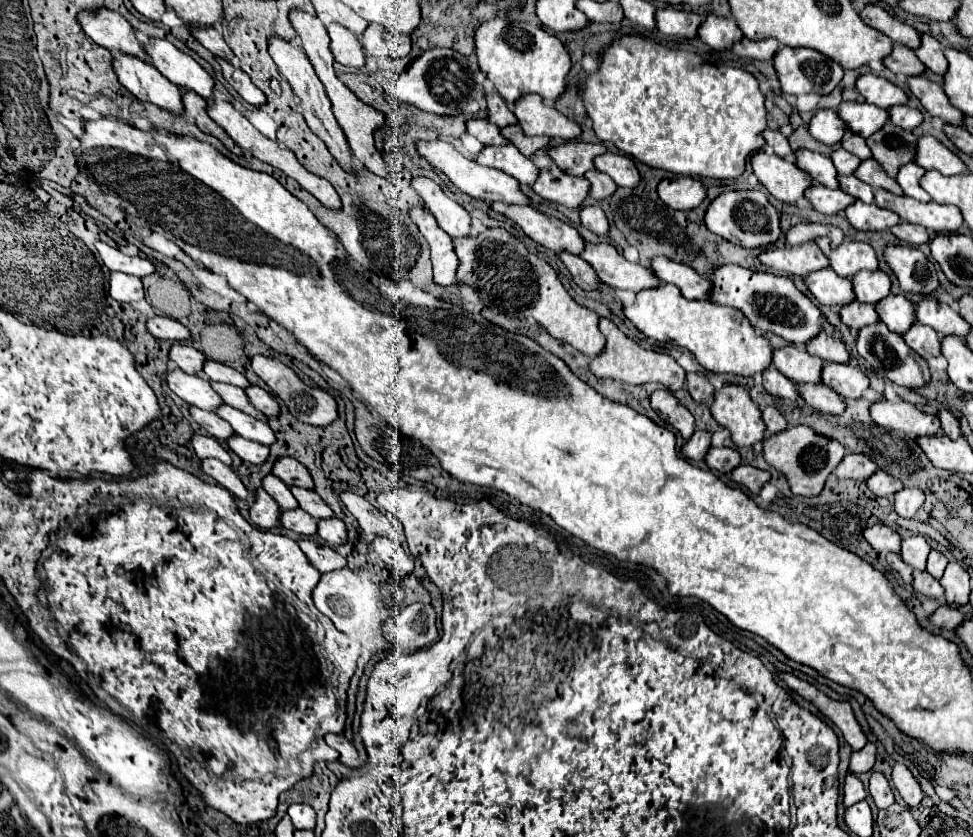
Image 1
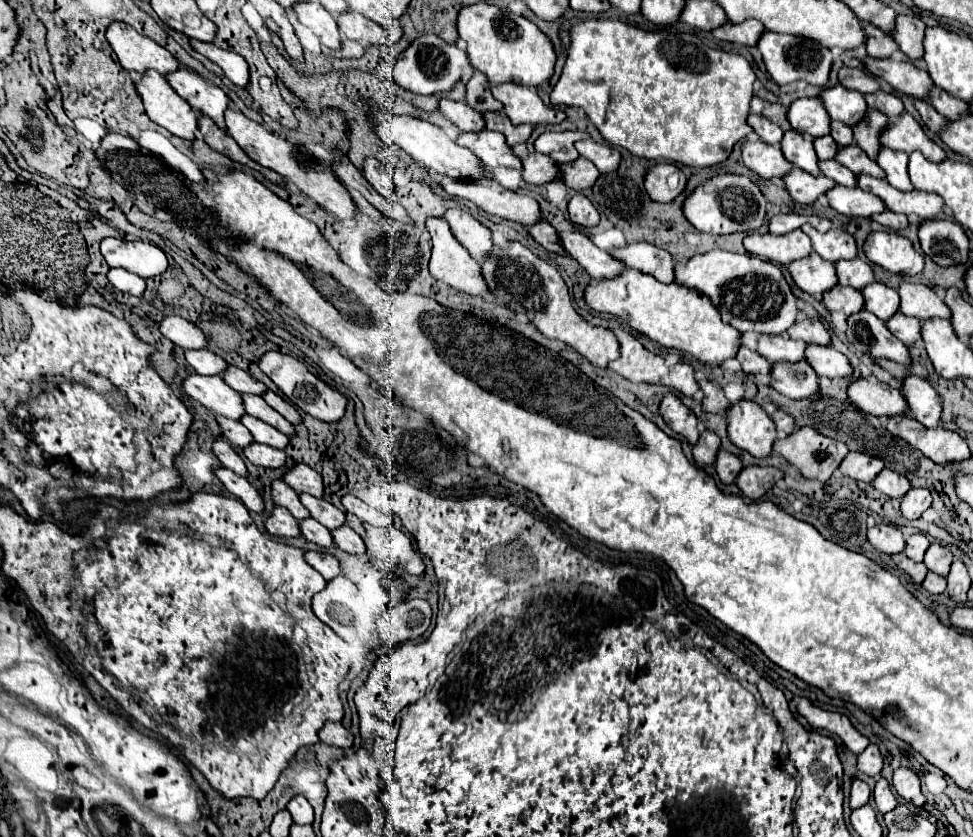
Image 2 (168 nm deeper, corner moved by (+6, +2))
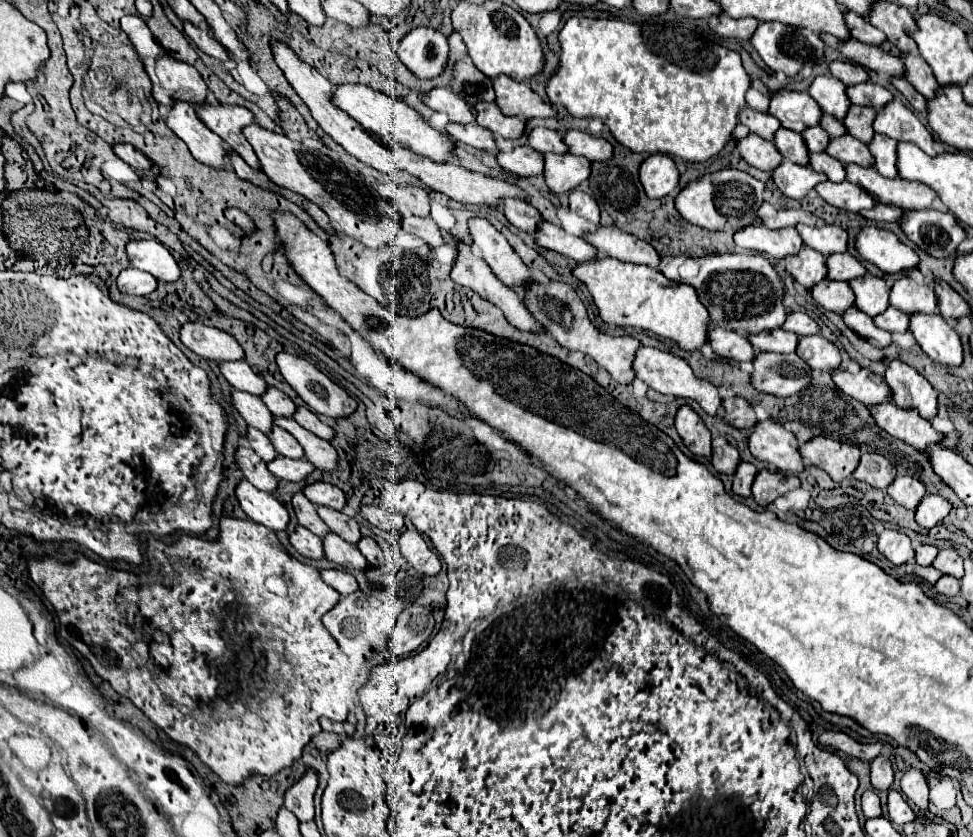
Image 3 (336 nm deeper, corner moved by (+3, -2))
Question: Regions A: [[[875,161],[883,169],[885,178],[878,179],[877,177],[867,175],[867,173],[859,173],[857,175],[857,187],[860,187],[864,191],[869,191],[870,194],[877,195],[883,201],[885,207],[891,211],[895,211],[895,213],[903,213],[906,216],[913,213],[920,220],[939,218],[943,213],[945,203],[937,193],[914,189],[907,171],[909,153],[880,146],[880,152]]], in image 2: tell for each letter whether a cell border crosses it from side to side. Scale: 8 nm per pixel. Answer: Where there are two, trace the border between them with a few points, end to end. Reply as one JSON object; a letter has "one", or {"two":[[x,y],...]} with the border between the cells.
{"A":{"two":[[884,180],[901,190],[913,189]]}}

